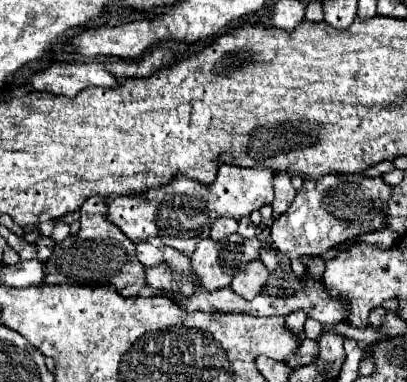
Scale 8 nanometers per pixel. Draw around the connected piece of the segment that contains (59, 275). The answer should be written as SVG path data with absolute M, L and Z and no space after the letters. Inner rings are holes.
M95 195L86 200L80 208L80 231L54 243L54 251L44 263L46 285L114 285L122 297L134 297L146 285L144 265L134 255L134 243L106 221L106 198Z

